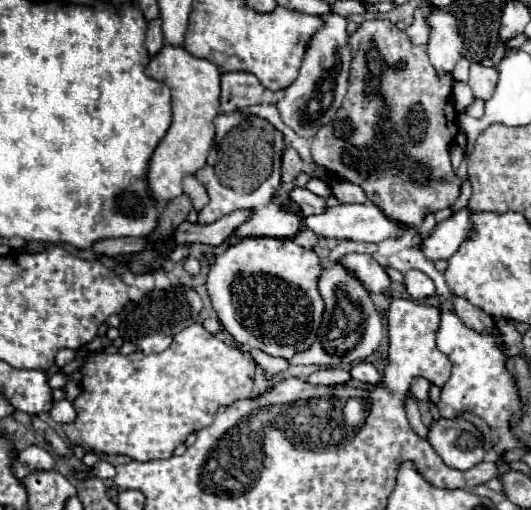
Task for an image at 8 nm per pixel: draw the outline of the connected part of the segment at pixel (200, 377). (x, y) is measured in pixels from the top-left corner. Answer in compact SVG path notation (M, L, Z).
M194 322L192 326L178 332L172 344L160 354L142 356L140 352L132 352L128 356L122 356L96 352L88 356L86 364L82 366L82 394L74 404L78 418L72 424L64 424L64 430L72 444L82 444L86 450L126 454L134 460L170 458L174 448L182 444L188 434L210 426L220 406L250 398L254 372L256 362L250 352L224 344L202 324Z

